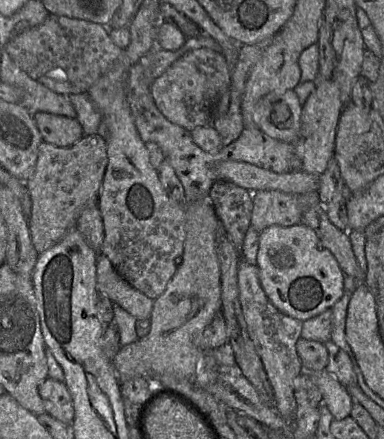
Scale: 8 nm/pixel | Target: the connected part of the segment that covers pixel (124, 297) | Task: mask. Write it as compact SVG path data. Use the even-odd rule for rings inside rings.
M102 252L97 254L96 259L96 285L100 294L136 319L150 318L153 300L132 287Z

